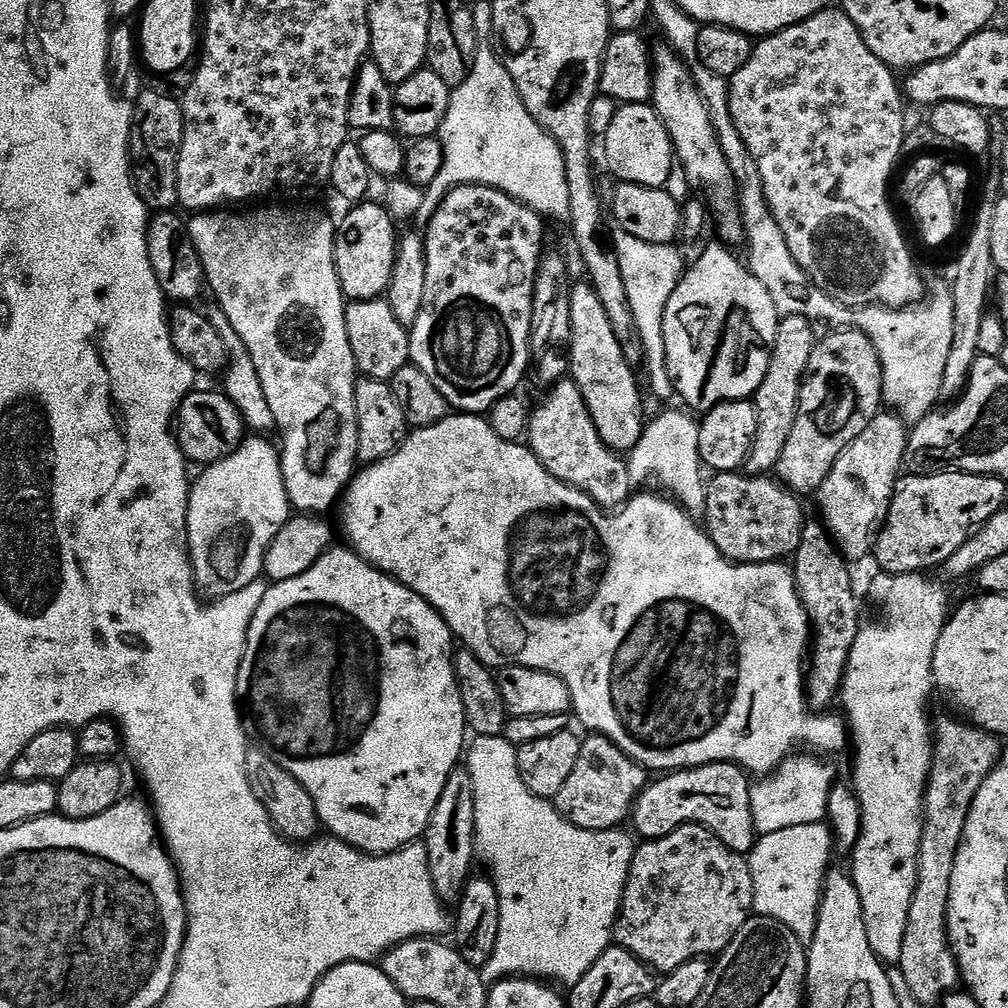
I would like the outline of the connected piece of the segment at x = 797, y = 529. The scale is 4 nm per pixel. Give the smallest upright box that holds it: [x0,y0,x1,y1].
[702,472,806,564]

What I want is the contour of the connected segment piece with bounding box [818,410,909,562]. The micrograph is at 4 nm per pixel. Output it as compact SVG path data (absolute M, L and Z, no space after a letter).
M881 411L879 416L872 419L870 426L866 426L866 430L862 430L862 434L858 434L858 438L854 438L846 450L842 450L826 482L822 482L818 499L820 512L824 515L823 523L844 559L849 562L864 560L867 556L869 559L884 521L888 519L896 481L905 467L908 434L905 421L891 411Z

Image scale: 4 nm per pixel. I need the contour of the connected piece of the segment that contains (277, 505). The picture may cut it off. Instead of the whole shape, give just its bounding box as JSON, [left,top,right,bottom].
[188,434,293,601]

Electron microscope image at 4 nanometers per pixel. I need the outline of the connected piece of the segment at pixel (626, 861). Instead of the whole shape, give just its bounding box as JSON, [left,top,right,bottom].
[466,735,633,986]

